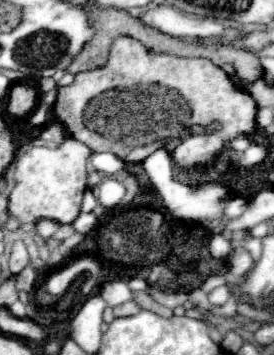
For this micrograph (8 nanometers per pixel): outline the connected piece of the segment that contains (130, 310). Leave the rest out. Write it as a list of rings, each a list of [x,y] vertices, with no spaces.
[[[129,300],[129,302],[125,302],[125,304],[115,306],[115,308],[113,308],[113,314],[115,314],[117,318],[119,318],[119,316],[135,316],[139,310],[141,310],[141,308],[139,308],[133,300]]]

